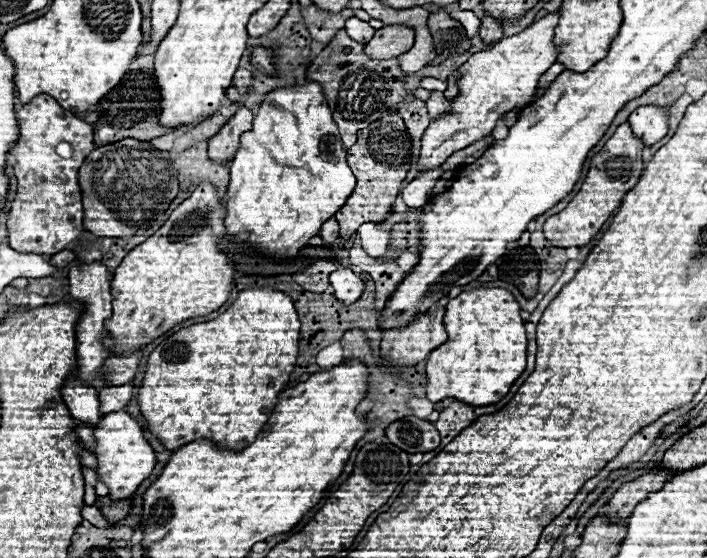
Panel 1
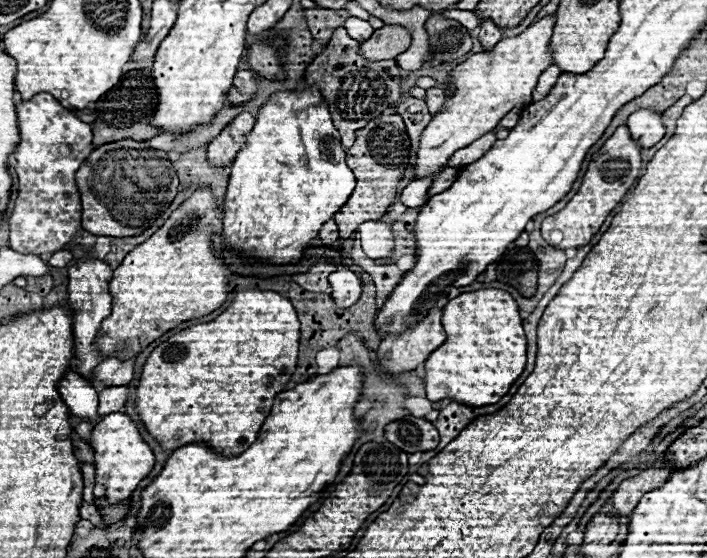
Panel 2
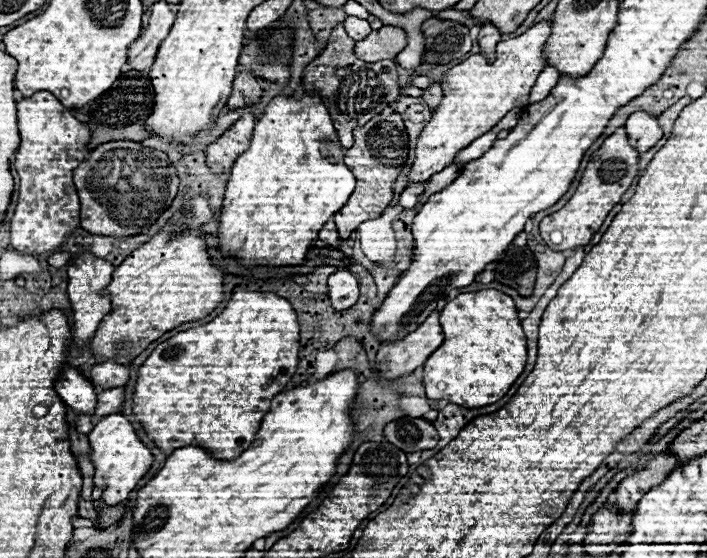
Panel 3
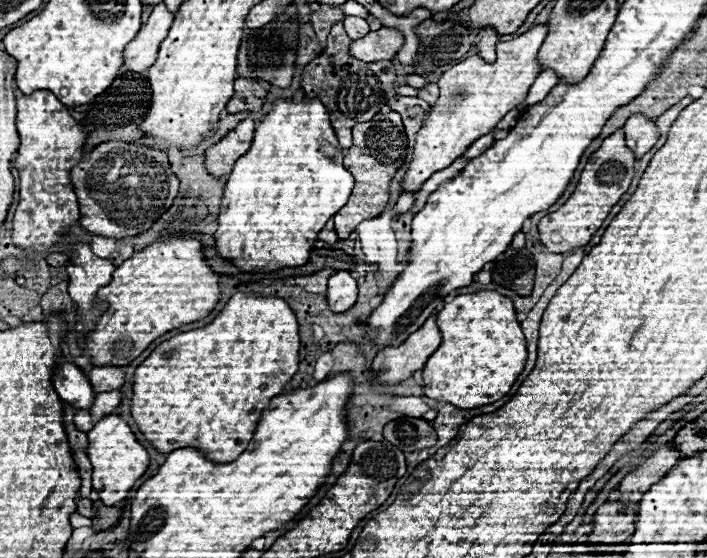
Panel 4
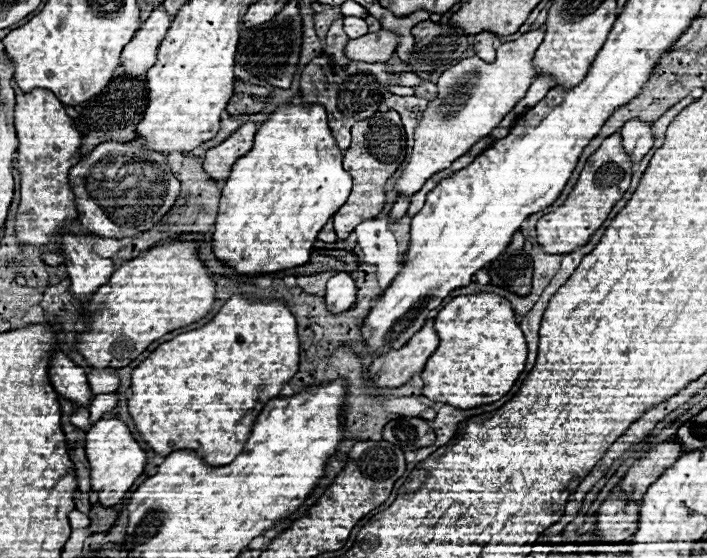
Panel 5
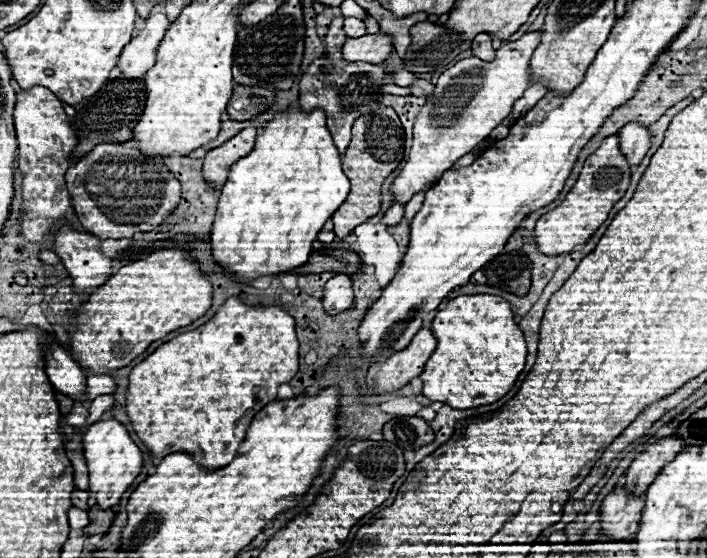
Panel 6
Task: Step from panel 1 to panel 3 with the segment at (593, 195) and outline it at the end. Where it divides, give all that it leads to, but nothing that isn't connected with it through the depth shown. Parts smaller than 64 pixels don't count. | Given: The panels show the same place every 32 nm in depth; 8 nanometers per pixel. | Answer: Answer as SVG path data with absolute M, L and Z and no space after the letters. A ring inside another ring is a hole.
M618 128L612 136L608 136L604 140L604 144L600 146L600 150L596 150L582 174L580 186L574 192L574 196L568 200L568 204L546 216L540 222L540 236L542 240L558 252L570 250L570 248L578 248L578 246L586 246L592 236L600 230L604 218L610 214L610 210L620 202L622 194L630 188L632 180L638 174L638 160L640 154L634 146L630 146L628 142L628 134L626 128Z

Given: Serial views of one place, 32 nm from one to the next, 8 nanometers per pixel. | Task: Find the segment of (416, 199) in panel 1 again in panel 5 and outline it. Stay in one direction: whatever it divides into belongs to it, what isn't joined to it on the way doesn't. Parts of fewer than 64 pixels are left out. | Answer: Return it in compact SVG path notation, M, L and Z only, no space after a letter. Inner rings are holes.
M400 198L400 200L394 204L394 208L390 210L390 222L394 222L394 220L402 218L402 216L406 214L408 206L410 206L410 198Z

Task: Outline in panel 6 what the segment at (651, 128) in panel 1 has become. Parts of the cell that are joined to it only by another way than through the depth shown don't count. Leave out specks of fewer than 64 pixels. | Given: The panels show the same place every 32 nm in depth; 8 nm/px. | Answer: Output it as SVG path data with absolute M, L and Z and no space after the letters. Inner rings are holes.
M628 122L620 130L620 148L624 148L624 156L628 156L628 162L632 166L640 164L650 146L652 140L650 140L650 130L646 126L638 122Z

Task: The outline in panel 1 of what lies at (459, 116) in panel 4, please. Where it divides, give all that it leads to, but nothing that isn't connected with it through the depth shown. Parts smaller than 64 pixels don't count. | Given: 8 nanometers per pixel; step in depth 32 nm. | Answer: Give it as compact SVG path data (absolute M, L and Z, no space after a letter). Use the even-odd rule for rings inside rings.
M550 12L532 22L522 32L498 40L492 48L476 52L466 64L458 68L458 96L452 100L452 112L434 120L422 136L420 170L438 168L454 152L468 148L470 144L492 134L498 118L510 112L514 106L526 106L532 102L540 76L556 62L558 48L554 44L554 30L558 26L560 12Z

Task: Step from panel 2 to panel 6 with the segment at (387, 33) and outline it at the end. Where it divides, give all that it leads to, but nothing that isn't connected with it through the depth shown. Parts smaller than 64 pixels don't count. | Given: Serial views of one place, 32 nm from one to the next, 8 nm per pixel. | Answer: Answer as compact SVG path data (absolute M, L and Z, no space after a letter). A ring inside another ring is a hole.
M364 34L360 38L348 38L344 42L342 54L346 60L366 60L368 64L382 64L390 58L394 50L394 40L390 34Z

